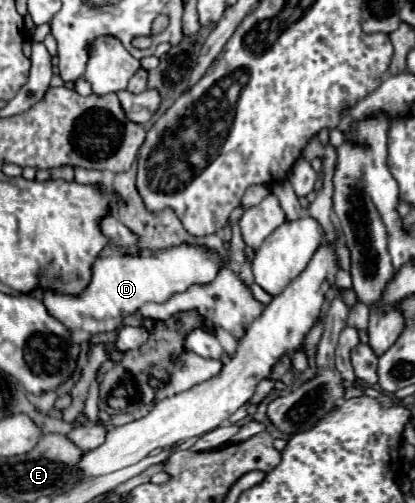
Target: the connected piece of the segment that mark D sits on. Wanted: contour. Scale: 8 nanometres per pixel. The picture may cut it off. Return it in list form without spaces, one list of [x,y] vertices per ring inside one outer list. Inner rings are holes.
[[[182,242],[178,246],[168,246],[154,252],[142,254],[110,254],[96,260],[92,268],[92,282],[78,298],[58,296],[44,292],[42,300],[48,312],[66,324],[70,330],[86,330],[90,334],[114,332],[120,328],[122,320],[146,302],[168,302],[174,294],[186,292],[194,284],[210,284],[222,268],[230,268],[230,260],[218,256],[214,250]]]

